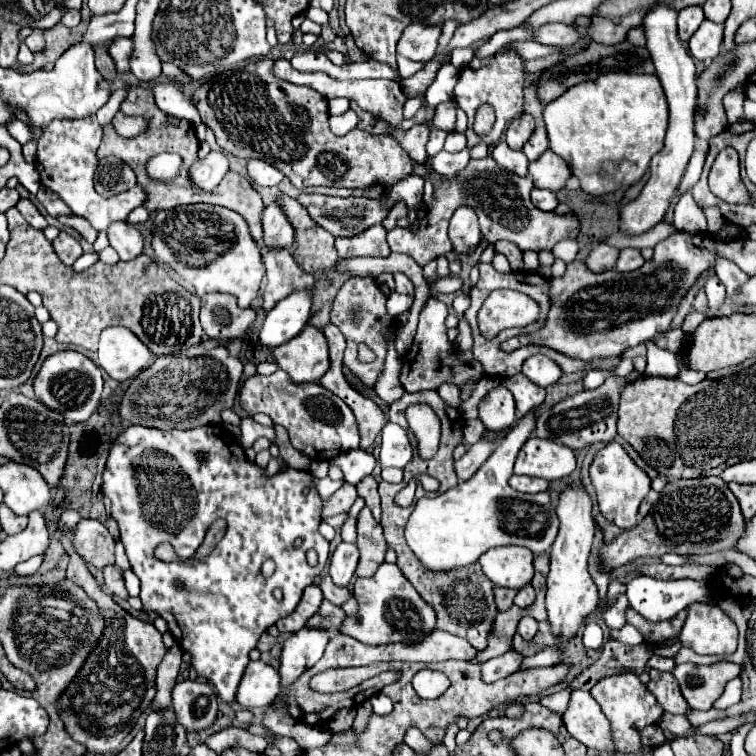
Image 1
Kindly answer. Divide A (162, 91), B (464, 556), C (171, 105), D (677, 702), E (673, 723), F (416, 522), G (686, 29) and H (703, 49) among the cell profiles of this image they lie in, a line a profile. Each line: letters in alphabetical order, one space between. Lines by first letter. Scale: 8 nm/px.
A C
B F
D
E
G
H

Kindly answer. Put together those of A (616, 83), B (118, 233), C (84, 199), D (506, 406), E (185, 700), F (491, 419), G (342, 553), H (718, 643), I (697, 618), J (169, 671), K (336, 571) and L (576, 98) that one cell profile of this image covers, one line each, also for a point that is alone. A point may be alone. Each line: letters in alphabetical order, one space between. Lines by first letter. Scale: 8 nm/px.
A L
B
C
D F
E
G K
H I
J

